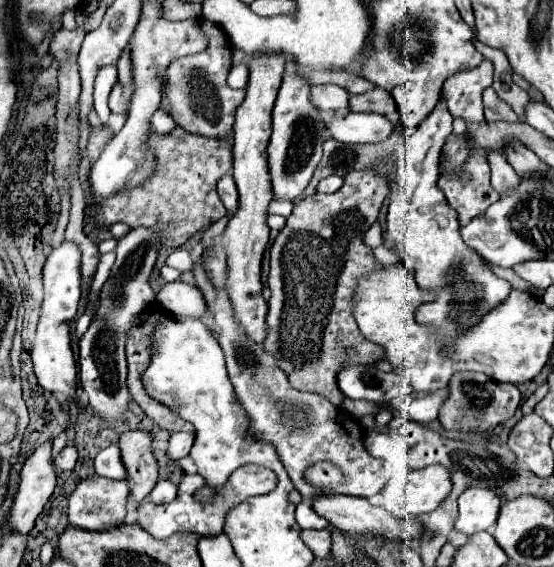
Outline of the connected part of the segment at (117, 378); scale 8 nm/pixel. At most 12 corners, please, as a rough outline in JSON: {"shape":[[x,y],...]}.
{"shape":[[118,239],[96,321],[80,341],[80,387],[108,423],[126,413],[124,353],[160,241]]}

